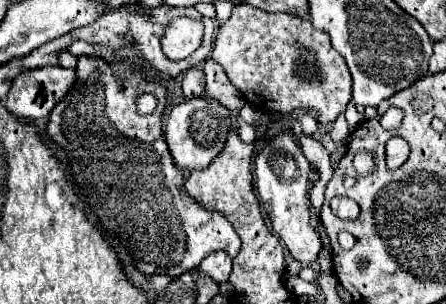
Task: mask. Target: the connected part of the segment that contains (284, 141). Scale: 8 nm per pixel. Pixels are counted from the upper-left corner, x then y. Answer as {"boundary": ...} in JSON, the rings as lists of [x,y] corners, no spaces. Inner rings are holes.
{"boundary":[[[284,129],[276,133],[254,157],[254,171],[256,171],[256,185],[258,193],[262,197],[264,211],[272,223],[274,233],[282,239],[282,243],[288,247],[290,255],[300,261],[300,265],[312,265],[318,257],[318,251],[322,247],[318,235],[312,231],[308,223],[308,209],[306,209],[306,187],[308,187],[308,171],[310,163],[296,145],[292,131]]]}

